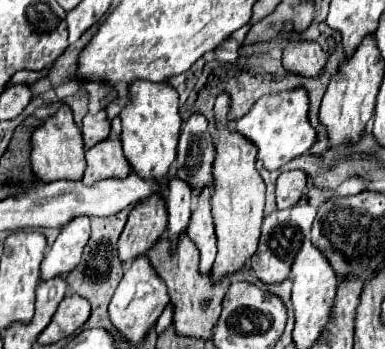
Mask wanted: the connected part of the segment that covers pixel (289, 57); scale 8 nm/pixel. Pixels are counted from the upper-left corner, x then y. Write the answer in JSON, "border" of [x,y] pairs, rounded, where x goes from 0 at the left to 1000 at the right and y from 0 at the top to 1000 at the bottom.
{"border":[[[777,112],[745,117],[735,135],[735,192],[756,209],[818,221],[839,203],[855,152],[844,152],[823,117]]]}

